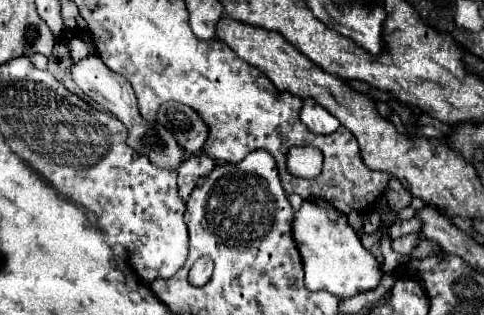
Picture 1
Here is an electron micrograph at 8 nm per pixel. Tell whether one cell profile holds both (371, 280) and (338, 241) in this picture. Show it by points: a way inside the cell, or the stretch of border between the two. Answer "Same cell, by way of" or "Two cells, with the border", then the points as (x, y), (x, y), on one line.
Same cell, by way of (361, 258)

